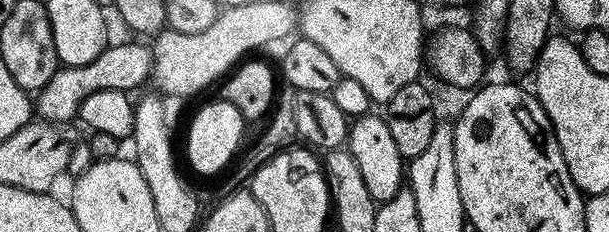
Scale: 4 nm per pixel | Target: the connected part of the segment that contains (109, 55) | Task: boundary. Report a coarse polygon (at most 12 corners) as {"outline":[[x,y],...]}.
{"outline":[[109,44],[90,64],[63,66],[36,95],[39,120],[69,124],[84,97],[134,93],[152,50]]}

